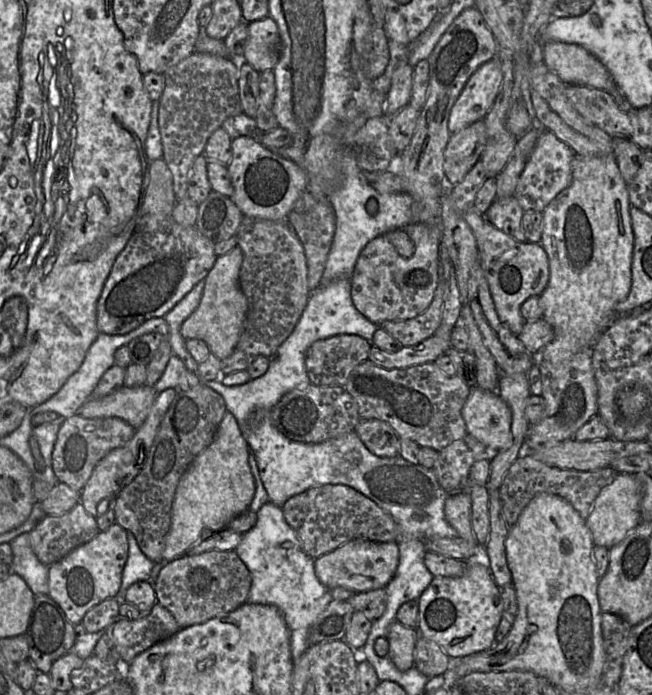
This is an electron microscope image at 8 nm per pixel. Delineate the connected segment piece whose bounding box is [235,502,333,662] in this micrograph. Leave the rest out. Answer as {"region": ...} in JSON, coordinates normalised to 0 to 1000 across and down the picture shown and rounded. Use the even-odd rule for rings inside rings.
{"region":[[[416,722],[396,734],[393,755],[371,770],[360,793],[387,830],[379,866],[413,869],[429,878],[445,911],[448,950],[457,951],[474,931],[475,902],[511,863],[508,849],[485,829],[482,804],[465,791],[454,765],[436,745],[433,731]]]}

